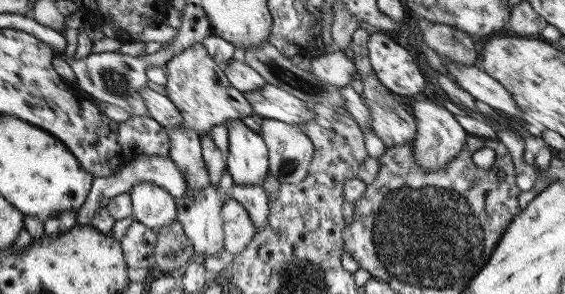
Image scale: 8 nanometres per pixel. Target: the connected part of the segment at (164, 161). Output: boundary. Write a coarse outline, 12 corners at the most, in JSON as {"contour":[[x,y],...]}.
{"contour":[[139,155],[92,179],[75,225],[111,197],[149,182],[181,199],[187,187],[169,156]]}

